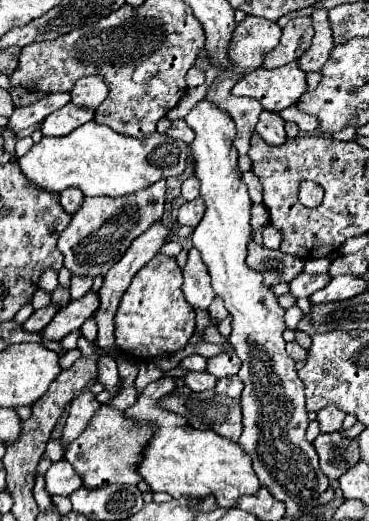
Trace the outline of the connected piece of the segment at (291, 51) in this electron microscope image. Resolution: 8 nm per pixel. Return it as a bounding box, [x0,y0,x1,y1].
[261,16,313,70]

